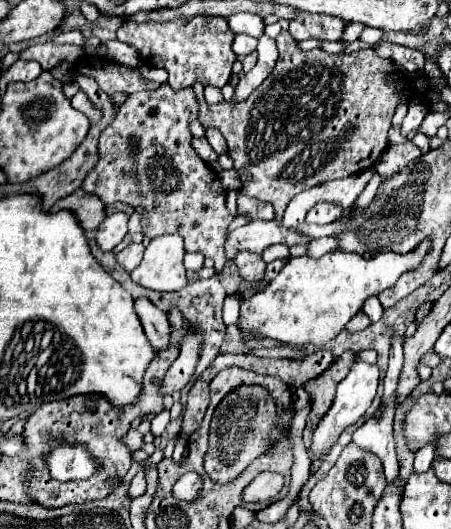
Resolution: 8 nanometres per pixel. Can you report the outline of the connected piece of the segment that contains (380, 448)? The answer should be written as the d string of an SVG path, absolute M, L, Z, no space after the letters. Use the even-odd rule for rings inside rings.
M393 339L393 347L391 347L391 355L389 355L389 369L383 379L383 397L381 397L383 411L379 417L371 415L369 419L365 419L363 425L359 425L357 431L353 433L353 443L357 443L363 451L377 455L383 461L387 481L393 481L399 477L399 463L397 463L395 437L393 437L393 417L395 417L395 389L397 389L397 379L399 379L401 367L403 367L403 339Z

